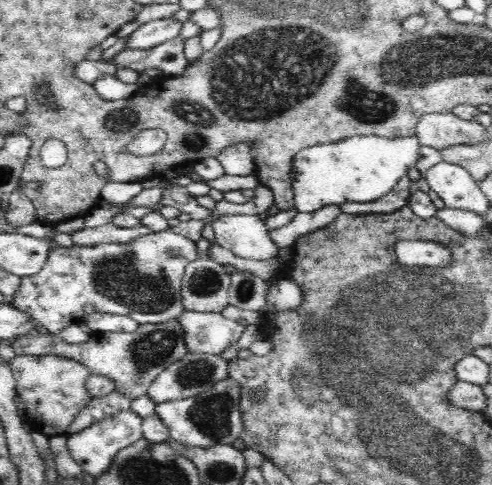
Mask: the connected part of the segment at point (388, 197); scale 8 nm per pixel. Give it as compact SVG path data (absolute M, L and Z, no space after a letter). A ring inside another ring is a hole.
M404 175L395 188L380 199L368 203L348 202L341 205L342 212L347 214L394 213L404 207L411 196L413 181Z

